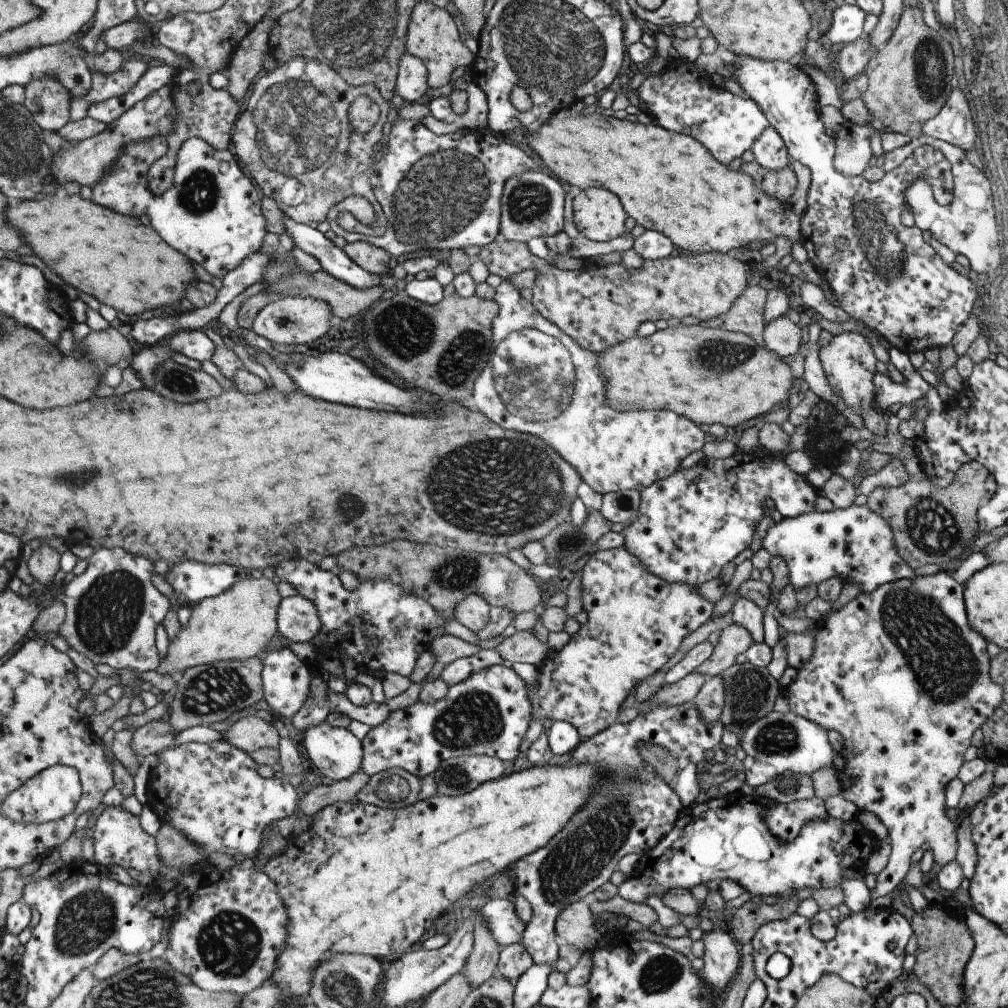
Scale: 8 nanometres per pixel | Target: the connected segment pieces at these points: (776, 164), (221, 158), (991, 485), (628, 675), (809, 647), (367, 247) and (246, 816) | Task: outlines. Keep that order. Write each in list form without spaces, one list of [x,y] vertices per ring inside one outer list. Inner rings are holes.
[[[771,125],[753,141],[749,150],[753,154],[754,161],[767,172],[788,167],[789,156],[784,142]]]
[[[157,135],[150,139],[128,142],[122,150],[123,158],[117,164],[107,166],[103,176],[95,182],[91,188],[91,202],[121,212],[121,214],[133,214],[141,218],[143,214],[153,222],[155,230],[175,247],[179,252],[187,255],[191,261],[202,265],[212,276],[223,279],[231,270],[245,261],[250,254],[257,253],[261,248],[265,234],[267,234],[266,215],[263,212],[262,199],[259,198],[257,186],[245,176],[239,162],[235,160],[233,152],[217,150],[201,137],[193,137],[183,143],[185,148],[201,146],[201,154],[197,158],[189,158],[187,154],[181,156],[177,174],[175,172],[174,186],[166,193],[157,195],[150,187],[150,168],[159,158],[167,154],[167,138],[165,135]]]
[[[969,461],[959,465],[951,482],[941,486],[935,480],[924,477],[920,480],[908,478],[899,486],[872,488],[866,496],[866,507],[871,509],[887,523],[891,529],[894,549],[909,568],[917,568],[923,564],[937,564],[947,572],[949,562],[966,559],[965,546],[970,546],[977,537],[978,520],[976,510],[983,500],[990,499],[996,491],[993,475],[977,461]]]
[[[623,547],[595,551],[579,570],[581,606],[586,622],[579,625],[561,650],[549,650],[545,658],[534,666],[537,679],[534,684],[526,686],[526,693],[531,718],[541,723],[567,721],[584,740],[618,722],[618,710],[629,690],[655,674],[675,654],[681,641],[710,619],[714,604],[701,596],[699,585],[666,583],[651,574],[635,555]]]
[[[816,624],[815,630],[805,631],[801,634],[787,631],[779,632],[779,640],[784,642],[787,667],[791,667],[797,671],[811,656],[814,649],[814,636],[819,628],[819,624]]]
[[[366,240],[345,243],[342,251],[358,267],[374,275],[389,273],[387,262],[390,254],[379,247],[369,244]]]
[[[225,738],[212,743],[186,743],[167,749],[159,756],[157,766],[151,771],[147,786],[147,802],[158,815],[185,833],[198,846],[211,852],[231,852],[253,858],[259,854],[261,834],[269,824],[289,818],[300,803],[296,786],[284,776],[263,778],[257,772],[258,762],[248,753]]]

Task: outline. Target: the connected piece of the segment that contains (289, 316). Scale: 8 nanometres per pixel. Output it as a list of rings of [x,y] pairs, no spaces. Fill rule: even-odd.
[[[281,296],[277,301],[269,303],[259,312],[253,326],[257,334],[272,340],[275,344],[287,344],[287,346],[301,349],[327,332],[329,315],[331,315],[330,306],[326,302],[311,297]]]

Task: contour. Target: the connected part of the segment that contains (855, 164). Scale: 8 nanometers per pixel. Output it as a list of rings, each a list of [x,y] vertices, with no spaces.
[[[844,120],[834,136],[833,168],[846,177],[856,177],[865,170],[871,160],[869,135],[878,130],[873,122],[854,125]]]

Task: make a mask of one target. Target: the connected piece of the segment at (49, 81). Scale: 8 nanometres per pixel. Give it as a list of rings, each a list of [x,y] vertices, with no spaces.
[[[49,75],[42,79],[32,80],[24,86],[26,99],[23,107],[27,107],[42,129],[60,132],[69,123],[74,93],[59,79]]]

